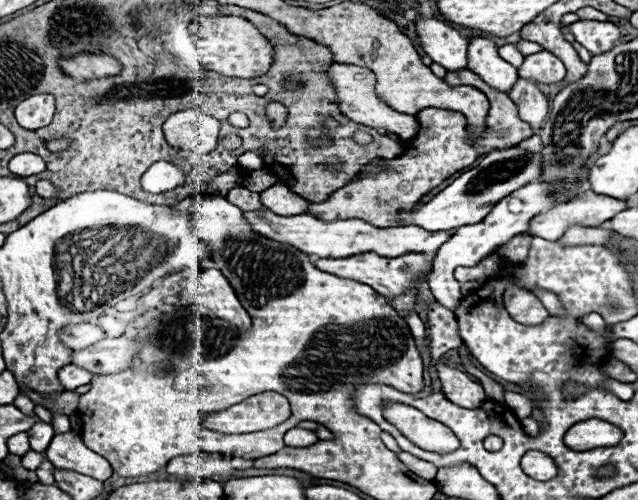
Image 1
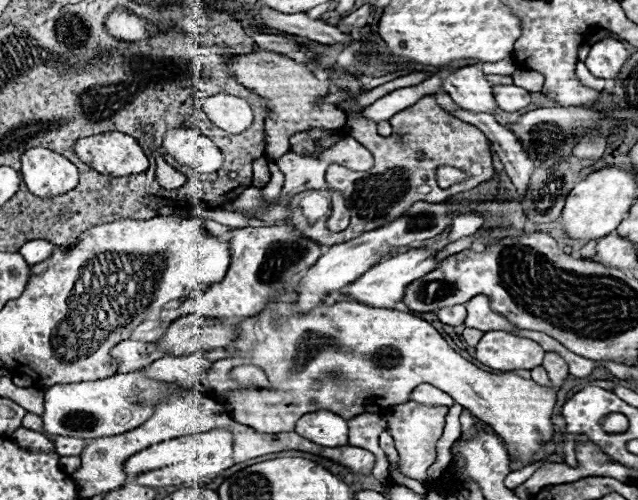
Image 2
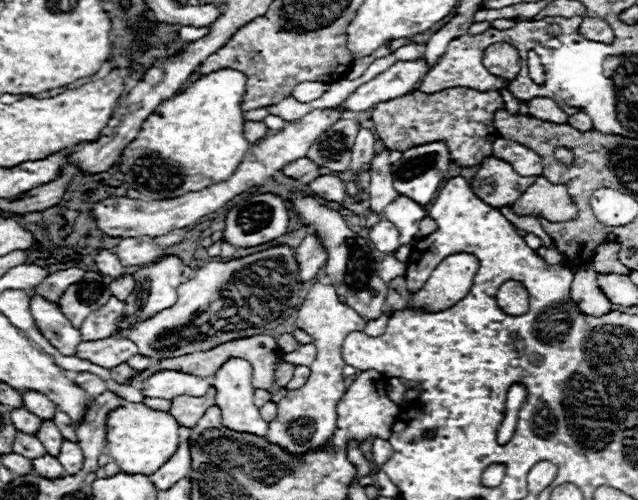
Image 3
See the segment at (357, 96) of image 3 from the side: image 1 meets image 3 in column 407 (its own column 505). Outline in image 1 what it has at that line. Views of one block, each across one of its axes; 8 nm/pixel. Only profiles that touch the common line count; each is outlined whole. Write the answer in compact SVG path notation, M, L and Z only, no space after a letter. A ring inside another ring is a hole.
M472 38L468 46L468 70L478 74L488 86L508 94L516 84L518 72L512 64L504 62L498 54L498 48L488 38Z

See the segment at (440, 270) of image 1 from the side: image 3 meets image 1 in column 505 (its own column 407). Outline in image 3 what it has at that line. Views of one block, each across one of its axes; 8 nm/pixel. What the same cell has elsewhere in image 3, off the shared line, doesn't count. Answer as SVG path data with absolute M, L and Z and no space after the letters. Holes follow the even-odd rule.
M398 196L384 214L392 224L396 224L398 232L400 232L400 246L408 244L416 234L418 234L418 224L420 220L426 216L426 210L412 202L406 196Z

